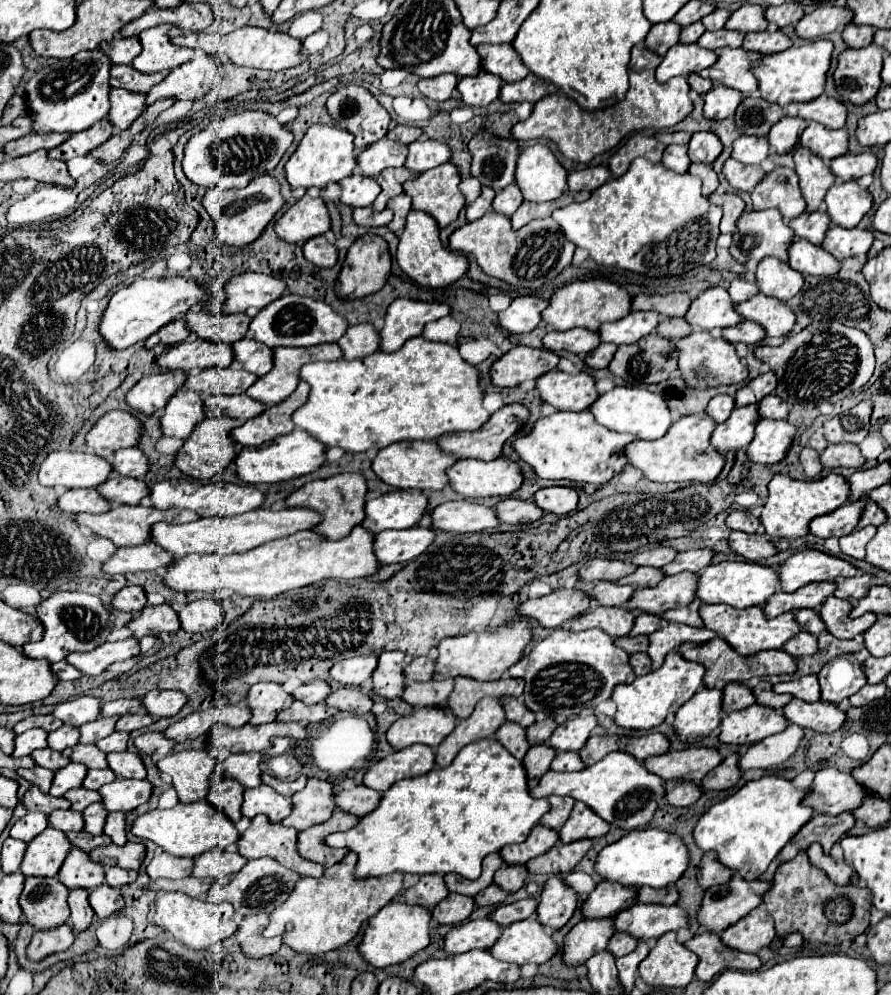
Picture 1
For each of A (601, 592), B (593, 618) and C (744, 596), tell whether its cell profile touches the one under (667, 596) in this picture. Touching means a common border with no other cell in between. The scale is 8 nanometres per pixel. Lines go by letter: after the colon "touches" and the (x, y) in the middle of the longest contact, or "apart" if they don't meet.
A: touches (629, 596)
B: touches (629, 610)
C: touches (694, 586)

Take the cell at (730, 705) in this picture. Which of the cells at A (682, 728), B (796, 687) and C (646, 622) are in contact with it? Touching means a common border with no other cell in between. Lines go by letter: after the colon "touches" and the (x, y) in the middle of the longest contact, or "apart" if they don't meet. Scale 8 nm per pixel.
A: touches (721, 702)
B: apart
C: apart

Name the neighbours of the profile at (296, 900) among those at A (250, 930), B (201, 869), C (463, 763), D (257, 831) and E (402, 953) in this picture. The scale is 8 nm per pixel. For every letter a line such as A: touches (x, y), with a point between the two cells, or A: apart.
A: touches (273, 936)
B: apart
C: touches (369, 877)
D: touches (314, 877)
E: touches (379, 910)

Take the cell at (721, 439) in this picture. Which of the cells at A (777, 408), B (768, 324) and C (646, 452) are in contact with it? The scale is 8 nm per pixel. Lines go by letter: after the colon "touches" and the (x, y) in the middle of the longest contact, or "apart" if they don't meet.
A: touches (758, 411)
B: apart
C: touches (712, 443)

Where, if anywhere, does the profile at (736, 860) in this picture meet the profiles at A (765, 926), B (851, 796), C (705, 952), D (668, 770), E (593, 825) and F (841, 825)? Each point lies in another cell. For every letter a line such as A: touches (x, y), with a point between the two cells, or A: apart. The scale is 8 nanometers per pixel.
A: apart
B: touches (807, 804)
C: apart
D: apart
E: apart
F: touches (803, 826)

